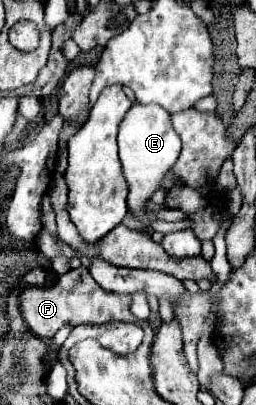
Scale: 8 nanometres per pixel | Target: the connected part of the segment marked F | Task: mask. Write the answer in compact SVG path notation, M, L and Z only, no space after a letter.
M84 266L66 272L52 288L26 288L20 296L20 310L30 330L44 340L50 340L64 324L104 324L110 320L138 322L130 312L130 294L114 294L100 288Z

